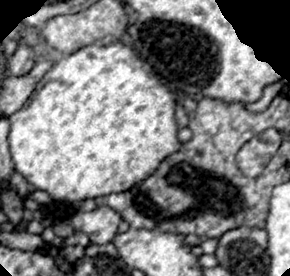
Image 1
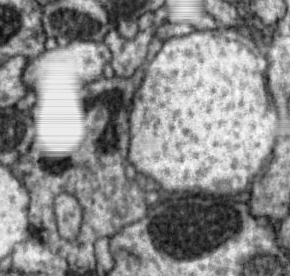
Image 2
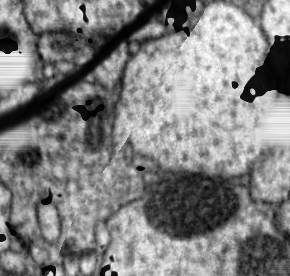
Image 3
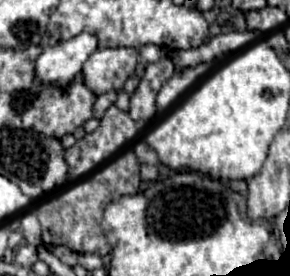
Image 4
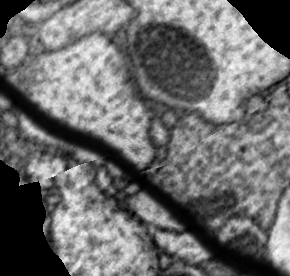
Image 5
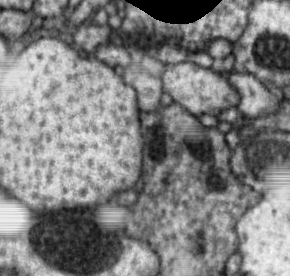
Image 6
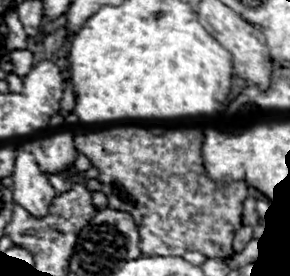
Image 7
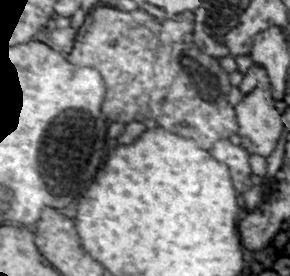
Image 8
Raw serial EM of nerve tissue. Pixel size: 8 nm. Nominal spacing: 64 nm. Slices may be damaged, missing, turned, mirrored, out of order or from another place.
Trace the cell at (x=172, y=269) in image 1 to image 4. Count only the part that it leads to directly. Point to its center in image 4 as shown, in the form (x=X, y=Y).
(x=106, y=71)

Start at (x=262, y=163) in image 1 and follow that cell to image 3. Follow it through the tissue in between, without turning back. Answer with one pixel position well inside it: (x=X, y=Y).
(x=49, y=222)

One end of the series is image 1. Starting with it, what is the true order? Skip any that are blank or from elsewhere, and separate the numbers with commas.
1, 2, 3, 6, 8, 5, 7, 4

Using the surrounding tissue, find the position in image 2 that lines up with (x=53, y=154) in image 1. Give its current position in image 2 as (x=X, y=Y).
(x=208, y=65)

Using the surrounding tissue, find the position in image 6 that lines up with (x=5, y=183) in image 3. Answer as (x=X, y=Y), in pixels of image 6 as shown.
(x=243, y=211)

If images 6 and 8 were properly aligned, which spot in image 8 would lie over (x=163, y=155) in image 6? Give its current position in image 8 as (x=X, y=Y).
(x=186, y=115)

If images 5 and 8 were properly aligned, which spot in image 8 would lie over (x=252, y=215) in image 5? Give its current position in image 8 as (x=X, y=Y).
(x=186, y=35)

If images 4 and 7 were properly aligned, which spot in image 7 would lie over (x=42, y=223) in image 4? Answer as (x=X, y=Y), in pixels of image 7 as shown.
(x=209, y=250)

